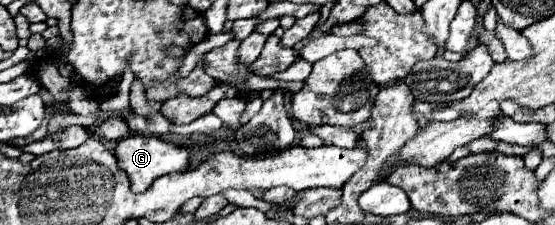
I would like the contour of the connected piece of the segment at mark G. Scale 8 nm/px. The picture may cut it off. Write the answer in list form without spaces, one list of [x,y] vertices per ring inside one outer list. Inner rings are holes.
[[[128,135],[118,143],[114,149],[114,155],[118,159],[118,167],[128,175],[132,191],[142,193],[152,185],[154,179],[168,175],[168,173],[182,173],[190,167],[188,163],[188,149],[176,147],[174,143],[162,141],[158,137],[146,137],[146,135]]]

